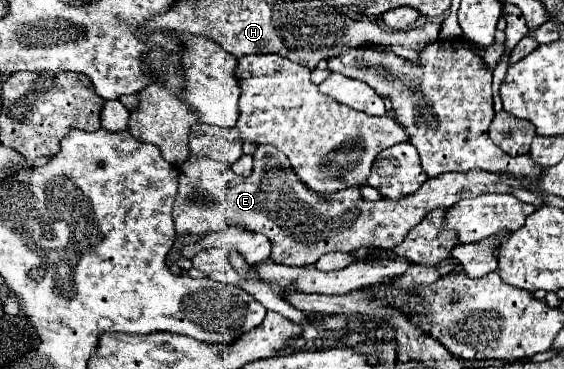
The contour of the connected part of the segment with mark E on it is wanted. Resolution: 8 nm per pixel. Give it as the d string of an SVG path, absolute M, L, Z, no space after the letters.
M259 145L253 153L253 163L253 173L249 177L241 177L231 173L231 169L221 171L219 161L189 157L179 167L179 193L173 205L177 235L205 237L235 225L267 235L273 245L271 259L275 263L305 267L333 251L349 253L359 247L379 247L389 251L437 207L451 207L461 199L477 197L481 193L509 193L513 187L521 187L513 175L475 169L467 173L443 173L427 179L419 191L405 195L403 199L379 199L371 203L361 197L359 187L349 187L335 195L321 197L295 175L287 155L273 145Z

